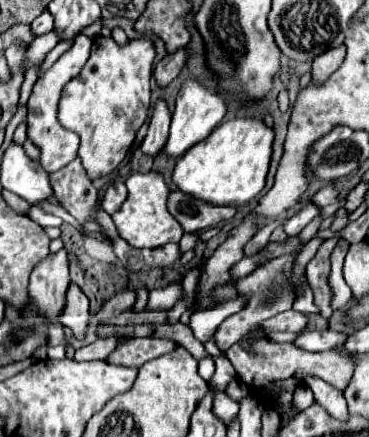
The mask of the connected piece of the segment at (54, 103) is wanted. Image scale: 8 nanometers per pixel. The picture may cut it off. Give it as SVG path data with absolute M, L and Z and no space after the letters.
M84 34L76 36L74 46L66 54L62 54L54 62L54 66L42 74L42 78L36 80L36 84L32 88L32 94L30 94L30 100L28 100L28 116L26 116L28 138L38 146L38 150L40 150L40 166L48 174L64 168L78 154L78 144L80 144L78 136L74 132L62 128L62 124L56 118L56 112L58 112L58 100L60 100L60 92L62 92L64 84L68 84L72 78L76 78L80 74L80 70L84 68L84 64L86 64L86 60L90 56L90 46L92 46L90 38L86 38Z

